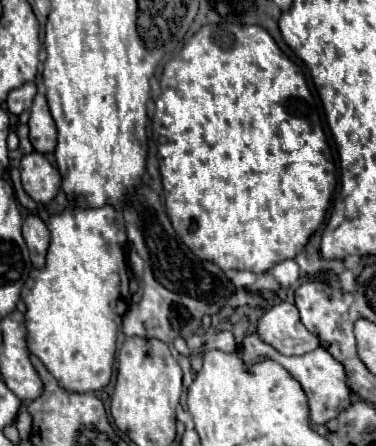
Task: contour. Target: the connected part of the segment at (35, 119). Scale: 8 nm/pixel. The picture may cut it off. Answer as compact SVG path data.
M38 93L34 97L32 113L30 113L30 141L36 151L40 153L52 153L56 147L56 125L50 115L50 109L46 105L46 97Z

